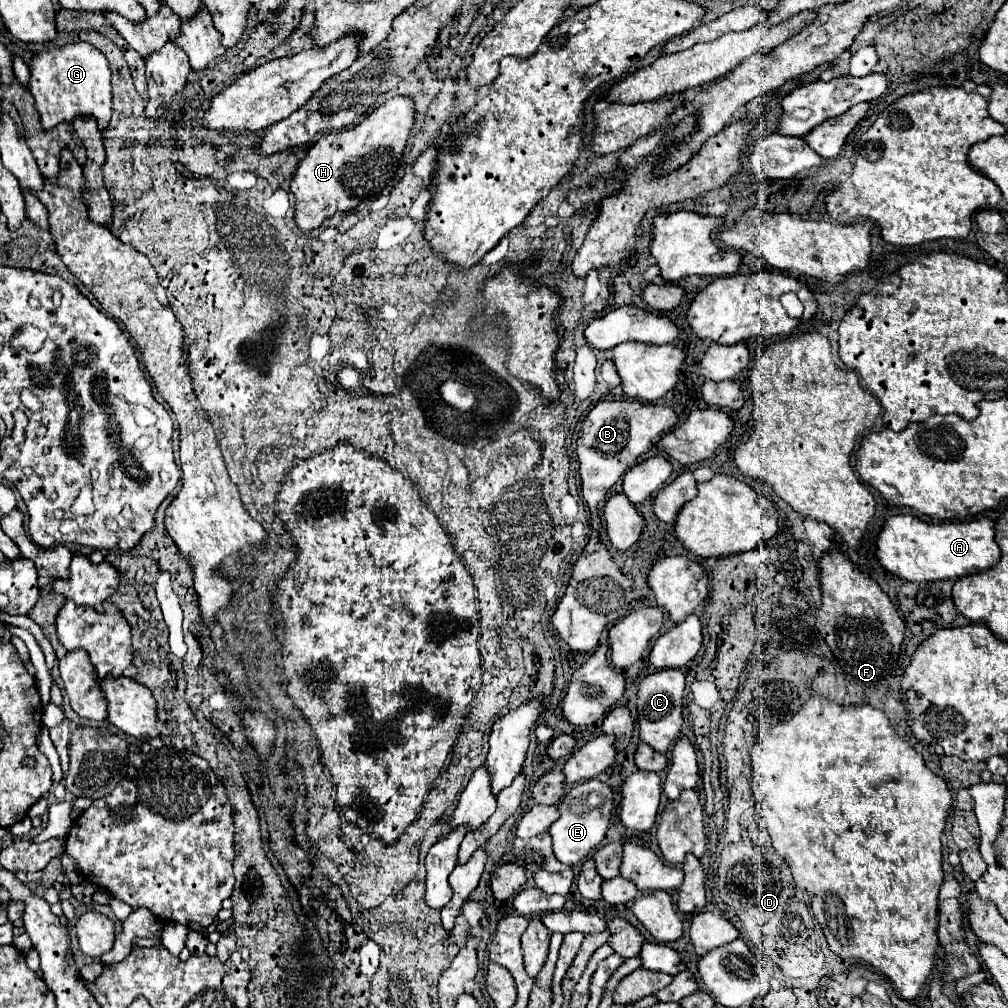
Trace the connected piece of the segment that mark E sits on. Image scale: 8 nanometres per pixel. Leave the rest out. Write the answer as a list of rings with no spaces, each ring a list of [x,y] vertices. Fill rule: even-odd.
[[[589,779],[573,785],[569,793],[563,797],[563,801],[559,803],[561,817],[549,827],[549,833],[553,837],[555,857],[565,865],[575,865],[585,861],[589,853],[597,849],[599,843],[603,841],[611,819],[611,809],[613,809],[613,793],[599,779]]]

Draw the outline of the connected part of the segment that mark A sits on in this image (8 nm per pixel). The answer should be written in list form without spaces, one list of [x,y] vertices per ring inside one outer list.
[[[895,515],[889,517],[877,537],[875,557],[879,565],[911,583],[939,581],[939,579],[957,579],[967,573],[983,571],[993,567],[999,561],[999,547],[993,535],[993,521],[987,517],[971,519],[965,523],[947,521],[939,525],[923,523],[915,515]]]

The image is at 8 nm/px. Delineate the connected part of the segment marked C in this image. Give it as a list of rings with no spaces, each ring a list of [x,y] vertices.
[[[663,669],[647,675],[639,683],[637,691],[639,737],[643,743],[651,745],[659,753],[667,753],[669,745],[679,737],[679,729],[683,725],[683,715],[681,715],[683,691],[685,691],[685,675],[681,669]]]

